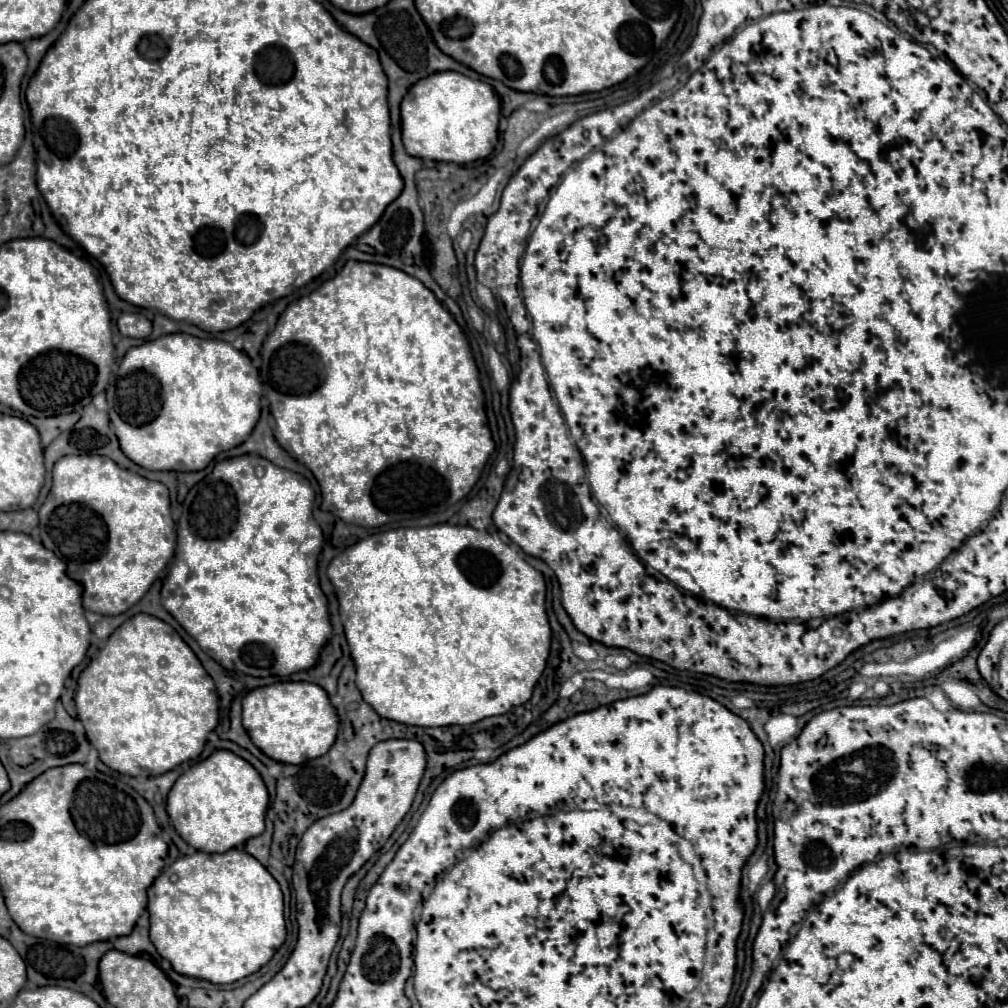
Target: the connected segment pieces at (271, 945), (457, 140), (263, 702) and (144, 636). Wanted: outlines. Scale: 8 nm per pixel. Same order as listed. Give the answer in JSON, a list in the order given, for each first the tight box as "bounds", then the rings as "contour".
[{"bounds":[147,849,287,983],"contour":[[[229,849],[221,855],[195,851],[193,855],[179,857],[175,863],[165,867],[149,887],[147,909],[151,917],[151,943],[157,953],[169,959],[177,973],[207,979],[211,983],[235,983],[259,971],[283,945],[287,935],[279,883],[243,849]]]},{"bounds":[401,71,499,163],"contour":[[[441,71],[419,79],[401,103],[401,137],[405,151],[419,159],[471,163],[487,157],[497,143],[499,97],[495,89],[479,79],[457,71]]]},{"bounds":[241,681,339,765],"contour":[[[279,681],[249,691],[242,700],[241,717],[251,741],[265,755],[293,765],[325,755],[331,743],[335,743],[339,729],[339,717],[325,689],[307,681]]]},{"bounds":[75,613,219,777],"contour":[[[145,613],[127,619],[115,629],[99,655],[83,669],[77,683],[75,705],[77,717],[85,725],[87,739],[99,751],[101,761],[109,769],[131,777],[161,775],[183,761],[197,759],[205,747],[207,735],[219,721],[215,683],[201,661],[171,625]]]}]

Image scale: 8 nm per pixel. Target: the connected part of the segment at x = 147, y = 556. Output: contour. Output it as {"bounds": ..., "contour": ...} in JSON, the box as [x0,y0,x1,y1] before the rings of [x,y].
{"bounds":[39,453,175,618],"contour":[[[94,453],[65,455],[65,457],[61,457],[55,463],[51,491],[49,491],[45,503],[39,509],[39,531],[41,531],[43,545],[49,551],[53,551],[61,561],[65,561],[67,575],[83,587],[83,595],[81,597],[83,597],[85,618],[88,611],[101,613],[103,616],[113,616],[125,613],[127,609],[131,609],[147,593],[147,589],[153,585],[153,581],[157,579],[157,575],[167,567],[167,563],[169,563],[169,559],[173,557],[173,551],[175,551],[175,523],[171,519],[171,507],[169,507],[169,491],[167,491],[167,487],[163,483],[159,483],[159,481],[149,481],[149,479],[137,475],[137,473],[121,469],[117,463],[113,463],[108,457]]]}

